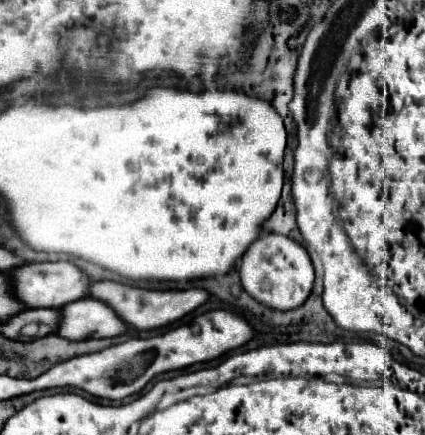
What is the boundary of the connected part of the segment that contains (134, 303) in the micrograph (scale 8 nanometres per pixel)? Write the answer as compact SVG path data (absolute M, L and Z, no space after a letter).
M98 281L90 285L90 297L94 299L102 299L104 303L110 303L110 307L114 307L114 311L118 311L118 315L132 327L138 331L144 329L158 329L158 327L166 327L178 319L182 319L184 315L192 313L196 307L204 305L210 299L210 293L206 293L204 289L186 289L186 291L150 291L150 289L138 289L138 287L130 287L118 281Z

